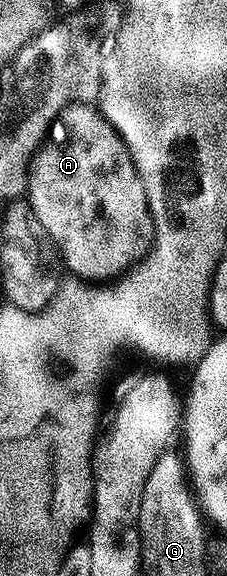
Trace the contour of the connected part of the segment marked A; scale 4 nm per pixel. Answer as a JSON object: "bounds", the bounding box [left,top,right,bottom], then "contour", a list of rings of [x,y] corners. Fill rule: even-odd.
{"bounds":[27,103,147,281],"contour":[[[75,103],[72,107],[64,107],[57,118],[50,124],[48,132],[33,156],[29,170],[27,172],[27,207],[35,220],[36,226],[45,230],[45,235],[51,242],[57,243],[61,250],[61,259],[74,271],[76,278],[81,281],[109,281],[114,277],[130,270],[131,264],[138,258],[141,247],[141,222],[147,219],[147,189],[137,180],[138,168],[133,166],[133,159],[129,155],[129,150],[125,148],[125,143],[118,138],[116,131],[106,122],[104,115],[96,106],[84,103]]]}

